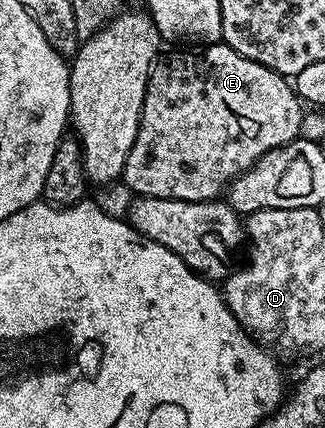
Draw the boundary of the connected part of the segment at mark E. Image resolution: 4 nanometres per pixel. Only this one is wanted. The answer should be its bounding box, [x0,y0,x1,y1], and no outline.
[123,45,303,201]

